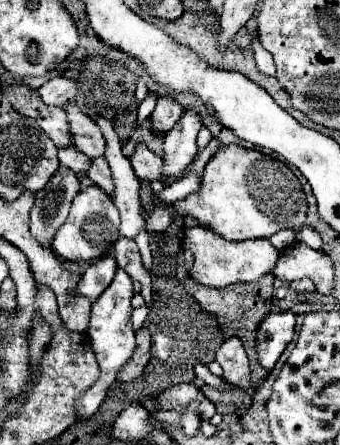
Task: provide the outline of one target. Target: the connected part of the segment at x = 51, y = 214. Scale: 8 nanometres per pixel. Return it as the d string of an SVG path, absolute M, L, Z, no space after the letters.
M60 165L58 173L50 177L46 187L38 191L34 209L30 213L30 231L44 245L50 245L58 227L66 221L74 195L80 191L78 175Z

